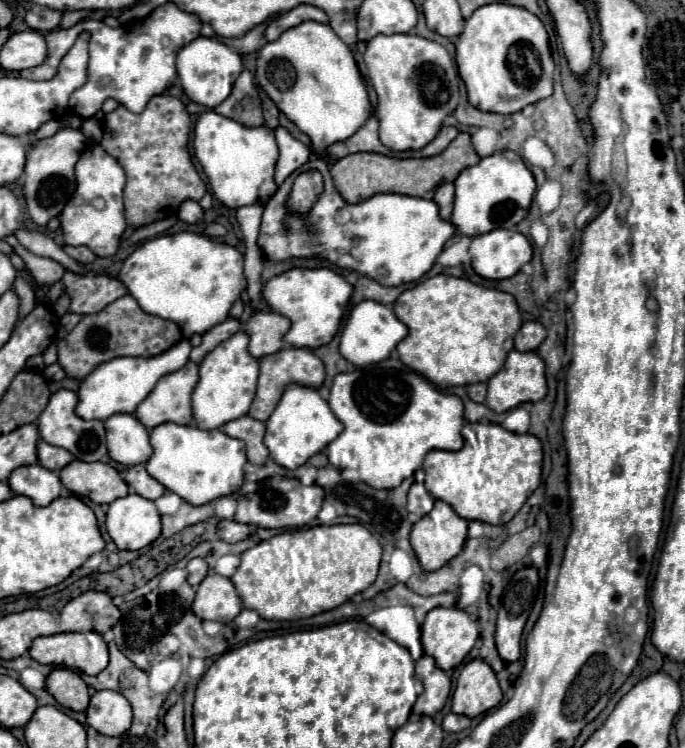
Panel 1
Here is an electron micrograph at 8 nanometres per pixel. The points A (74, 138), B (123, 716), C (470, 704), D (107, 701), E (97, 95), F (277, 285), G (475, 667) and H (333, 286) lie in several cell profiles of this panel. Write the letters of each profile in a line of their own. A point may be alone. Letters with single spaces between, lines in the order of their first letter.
A
B D
C G
E
F H

